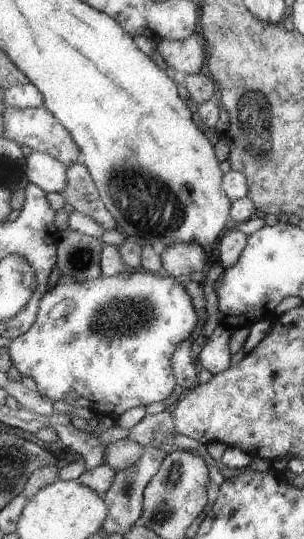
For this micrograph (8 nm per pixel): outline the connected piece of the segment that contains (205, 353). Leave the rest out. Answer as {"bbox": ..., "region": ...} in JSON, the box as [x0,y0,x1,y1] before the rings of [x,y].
{"bbox":[199,325,234,374],"region":[[[217,325],[214,333],[207,339],[199,355],[199,361],[203,369],[209,370],[211,374],[219,374],[231,366],[231,348],[229,338],[234,329]]]}

